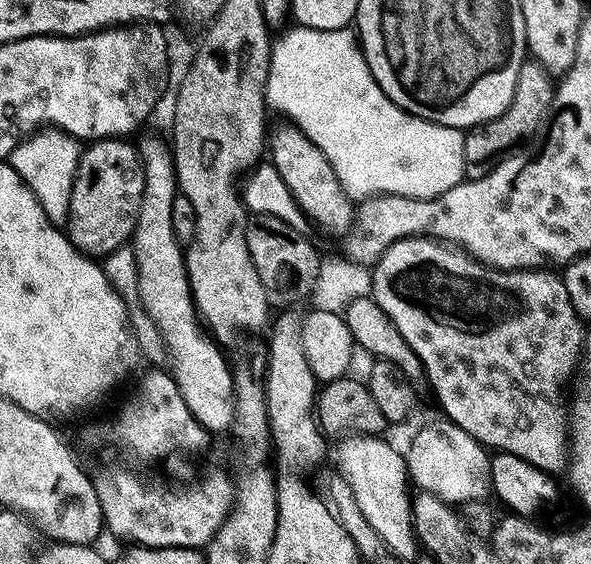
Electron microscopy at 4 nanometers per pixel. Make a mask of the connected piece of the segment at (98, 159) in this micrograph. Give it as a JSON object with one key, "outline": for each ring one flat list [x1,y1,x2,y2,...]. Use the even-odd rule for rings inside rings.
{"outline":[[104,137,101,141,90,142,79,154,65,232,67,238,92,259,104,259,135,236,145,179,143,160,136,146,129,142]]}

